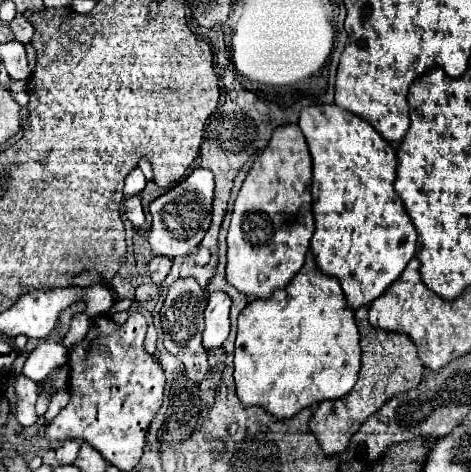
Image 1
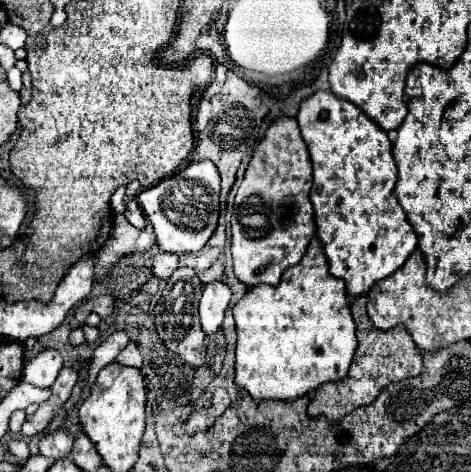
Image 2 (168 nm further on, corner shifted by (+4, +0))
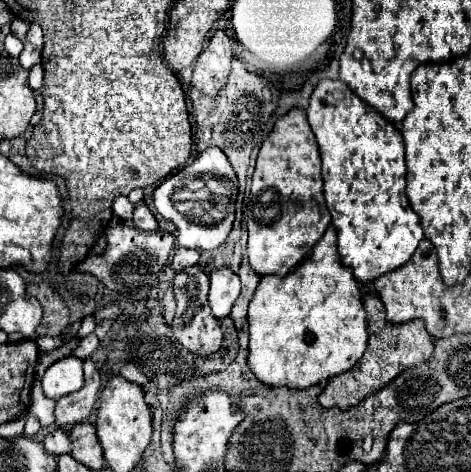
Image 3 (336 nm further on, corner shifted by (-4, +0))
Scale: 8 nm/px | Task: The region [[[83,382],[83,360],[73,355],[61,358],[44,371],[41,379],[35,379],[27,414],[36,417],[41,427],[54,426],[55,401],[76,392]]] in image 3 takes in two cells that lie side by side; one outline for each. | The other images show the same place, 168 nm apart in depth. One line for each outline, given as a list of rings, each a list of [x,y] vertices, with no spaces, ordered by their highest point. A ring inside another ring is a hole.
[[[73,355],[61,358],[44,371],[39,381],[44,394],[58,401],[83,386],[83,360]]]
[[[35,379],[30,394],[30,407],[27,414],[36,417],[40,421],[41,427],[52,427],[55,423],[55,401],[48,398],[41,388],[39,379]]]

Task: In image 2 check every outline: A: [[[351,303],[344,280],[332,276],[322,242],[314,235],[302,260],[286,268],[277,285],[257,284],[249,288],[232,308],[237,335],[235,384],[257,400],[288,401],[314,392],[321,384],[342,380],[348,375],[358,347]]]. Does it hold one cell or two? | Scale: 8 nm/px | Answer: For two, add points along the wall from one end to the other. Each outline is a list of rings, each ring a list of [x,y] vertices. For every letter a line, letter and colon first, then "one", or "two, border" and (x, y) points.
A: one

